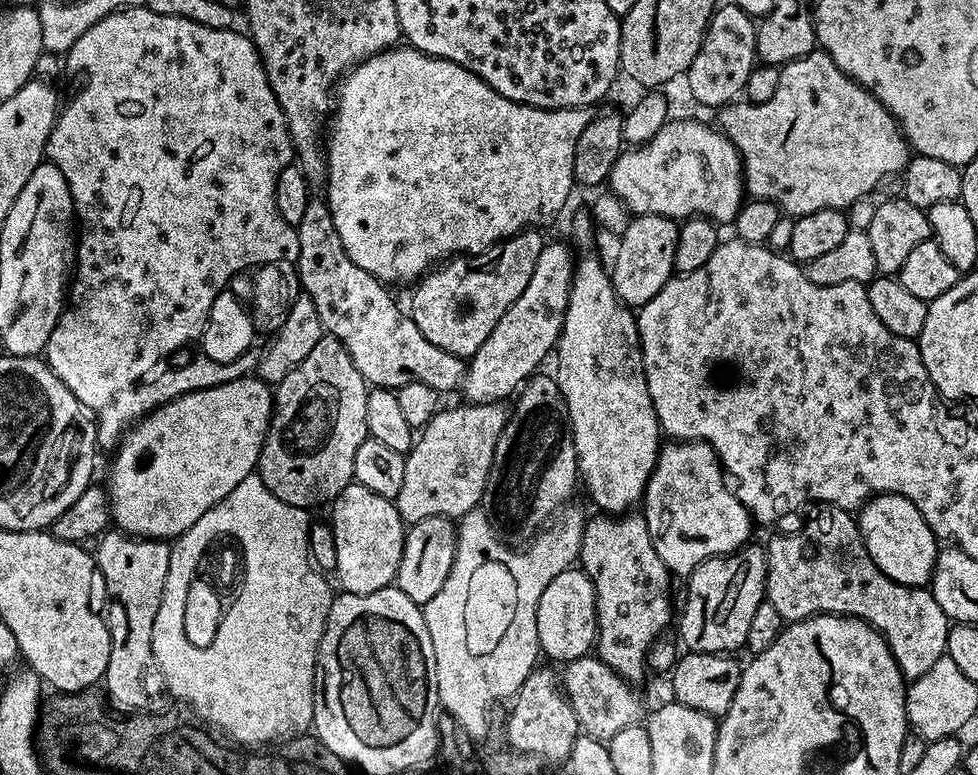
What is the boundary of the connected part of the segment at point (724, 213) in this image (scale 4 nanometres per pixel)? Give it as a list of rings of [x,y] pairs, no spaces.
[[[669,119],[667,124],[645,144],[638,144],[621,151],[606,181],[611,195],[626,205],[629,213],[637,216],[668,216],[683,222],[693,216],[702,216],[717,225],[731,225],[746,199],[744,164],[738,150],[729,142],[719,127],[711,128],[700,120]]]

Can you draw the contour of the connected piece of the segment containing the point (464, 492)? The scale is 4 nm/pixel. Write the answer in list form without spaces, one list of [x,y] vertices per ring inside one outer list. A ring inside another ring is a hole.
[[[460,402],[457,408],[441,407],[434,418],[419,433],[418,439],[413,443],[404,458],[406,462],[406,475],[402,477],[402,490],[398,490],[398,498],[394,502],[398,514],[411,526],[422,522],[422,518],[438,518],[447,516],[459,518],[467,512],[473,511],[476,504],[485,499],[488,491],[488,479],[494,462],[494,448],[502,430],[508,421],[508,412],[499,403],[470,404]]]

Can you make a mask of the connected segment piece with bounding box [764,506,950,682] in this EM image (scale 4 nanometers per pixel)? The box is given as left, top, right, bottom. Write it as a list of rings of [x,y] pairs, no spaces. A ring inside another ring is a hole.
[[[820,506],[815,509],[816,517],[805,528],[776,536],[766,544],[768,554],[768,577],[764,583],[766,598],[775,606],[786,622],[805,620],[811,616],[856,616],[876,629],[896,659],[905,681],[911,682],[926,674],[938,658],[948,650],[948,615],[938,606],[927,587],[911,588],[894,582],[874,566],[874,558],[866,550],[866,542],[860,533],[857,517],[849,509]]]

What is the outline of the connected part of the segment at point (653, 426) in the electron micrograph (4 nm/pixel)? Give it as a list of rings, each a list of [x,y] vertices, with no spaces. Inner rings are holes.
[[[596,256],[575,261],[570,302],[554,349],[554,379],[566,398],[579,479],[604,514],[624,514],[643,501],[644,487],[662,447],[660,423],[646,386],[636,317],[618,298],[606,264]]]

